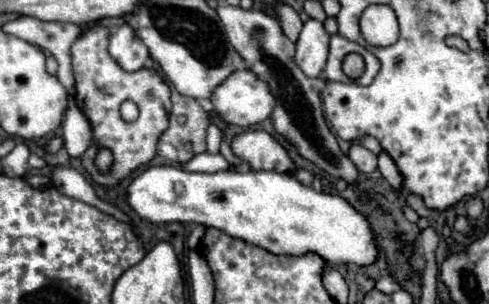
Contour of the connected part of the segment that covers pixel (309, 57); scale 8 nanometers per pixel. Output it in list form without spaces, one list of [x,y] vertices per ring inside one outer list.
[[[308,20],[304,24],[304,28],[298,36],[298,42],[296,42],[294,60],[308,78],[322,76],[322,70],[324,70],[326,58],[328,58],[328,40],[330,40],[330,36],[324,30],[322,22]]]

